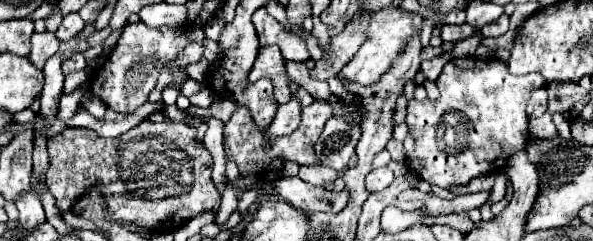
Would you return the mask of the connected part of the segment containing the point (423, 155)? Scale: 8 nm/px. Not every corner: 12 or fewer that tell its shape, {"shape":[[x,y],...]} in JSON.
{"shape":[[453,59],[409,101],[407,169],[437,187],[525,149],[539,73]]}

